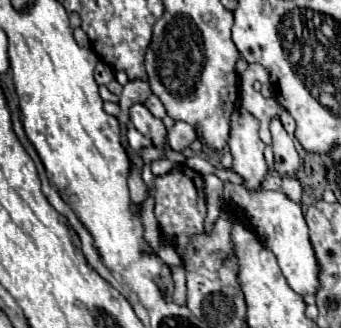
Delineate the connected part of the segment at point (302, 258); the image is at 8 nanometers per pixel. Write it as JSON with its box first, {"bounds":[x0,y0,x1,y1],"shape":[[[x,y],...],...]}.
{"bounds":[224,183,318,295],"shape":[[[224,183],[224,199],[244,211],[248,221],[254,225],[258,237],[276,255],[278,265],[288,281],[288,285],[300,295],[314,295],[318,289],[318,263],[314,259],[312,245],[308,241],[308,227],[302,215],[300,203],[286,197],[282,191],[248,191],[240,193],[240,185]]]}

